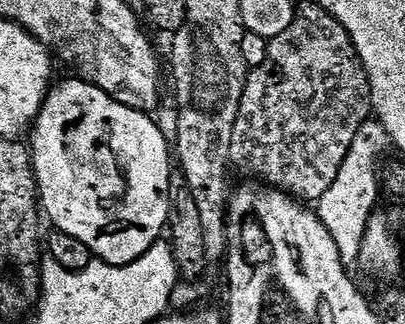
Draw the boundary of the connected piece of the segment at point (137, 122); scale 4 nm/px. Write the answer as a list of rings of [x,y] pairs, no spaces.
[[[73,77],[67,83],[62,83],[49,88],[49,92],[39,109],[38,117],[34,120],[32,127],[34,143],[32,142],[32,162],[34,175],[38,178],[38,198],[41,210],[63,231],[74,239],[79,239],[88,250],[91,256],[97,257],[103,263],[110,263],[114,267],[123,267],[132,261],[136,261],[148,249],[152,249],[154,243],[163,238],[170,221],[170,159],[172,163],[172,147],[160,133],[157,122],[147,112],[137,111],[123,103],[117,103],[108,93],[104,93],[94,83],[88,83],[81,77]]]

